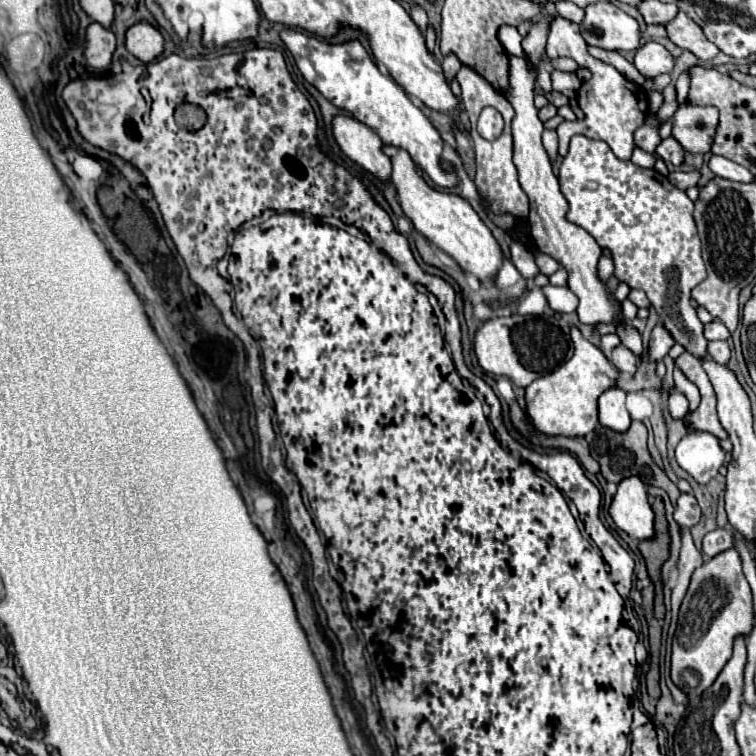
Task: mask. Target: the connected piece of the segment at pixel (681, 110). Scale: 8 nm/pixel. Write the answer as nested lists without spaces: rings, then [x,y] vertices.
[[[680,104],[672,118],[672,136],[682,144],[686,152],[706,154],[712,148],[712,140],[718,130],[718,108]]]

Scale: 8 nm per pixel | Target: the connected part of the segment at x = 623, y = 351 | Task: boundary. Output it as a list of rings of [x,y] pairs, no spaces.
[[[622,344],[612,350],[610,362],[612,362],[616,368],[620,368],[622,372],[626,372],[626,374],[634,374],[636,368],[638,368],[638,360],[636,360],[636,356],[632,354],[632,350],[628,350],[628,348],[622,346]]]

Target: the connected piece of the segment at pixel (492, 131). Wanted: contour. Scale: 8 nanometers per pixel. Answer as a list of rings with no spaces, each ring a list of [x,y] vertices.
[[[484,108],[478,118],[478,134],[486,140],[496,140],[504,128],[504,120],[498,110]]]

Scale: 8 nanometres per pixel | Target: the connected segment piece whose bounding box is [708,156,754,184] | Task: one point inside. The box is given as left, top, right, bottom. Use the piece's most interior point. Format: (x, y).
(720, 166)

